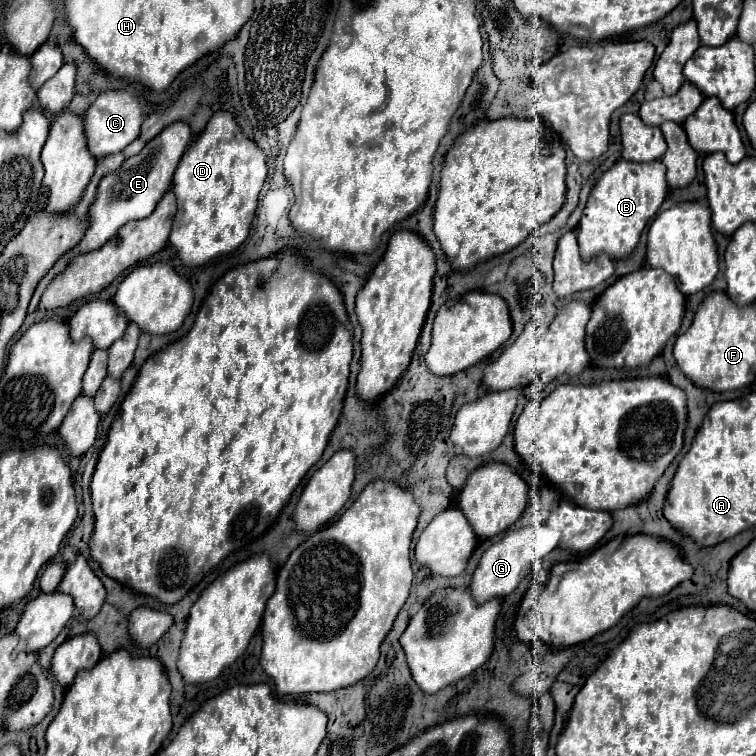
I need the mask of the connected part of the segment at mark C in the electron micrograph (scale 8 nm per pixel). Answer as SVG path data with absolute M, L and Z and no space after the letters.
M108 90L108 92L98 94L96 100L84 112L84 134L86 134L90 154L100 160L110 154L122 152L130 142L138 138L142 120L144 120L142 110L132 94L124 90Z

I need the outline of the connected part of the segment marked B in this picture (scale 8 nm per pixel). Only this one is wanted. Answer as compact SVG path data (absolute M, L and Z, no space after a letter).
M618 160L602 178L596 182L590 192L588 204L582 212L582 218L576 228L580 256L584 260L594 258L604 252L612 260L626 258L634 252L644 226L656 216L660 204L669 192L666 184L666 168L660 160L654 162L626 162Z

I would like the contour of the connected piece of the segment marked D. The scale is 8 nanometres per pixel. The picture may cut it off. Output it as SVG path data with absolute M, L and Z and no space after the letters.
M216 112L206 130L198 140L184 152L172 182L172 190L178 200L178 210L174 214L170 244L176 248L184 266L202 266L220 254L236 250L250 232L250 224L256 214L258 194L266 180L266 156L264 152L240 130L230 112Z

